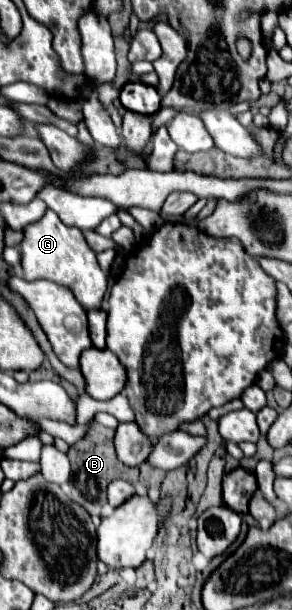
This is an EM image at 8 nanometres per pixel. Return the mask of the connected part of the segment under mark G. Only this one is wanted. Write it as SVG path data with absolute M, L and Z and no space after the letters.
M48 209L40 221L36 221L24 229L20 253L22 253L24 279L28 279L28 281L48 279L58 285L70 287L84 309L100 309L100 303L108 289L106 273L100 269L96 253L86 243L84 233L76 227L64 225L56 217L56 213L52 213L52 209Z

